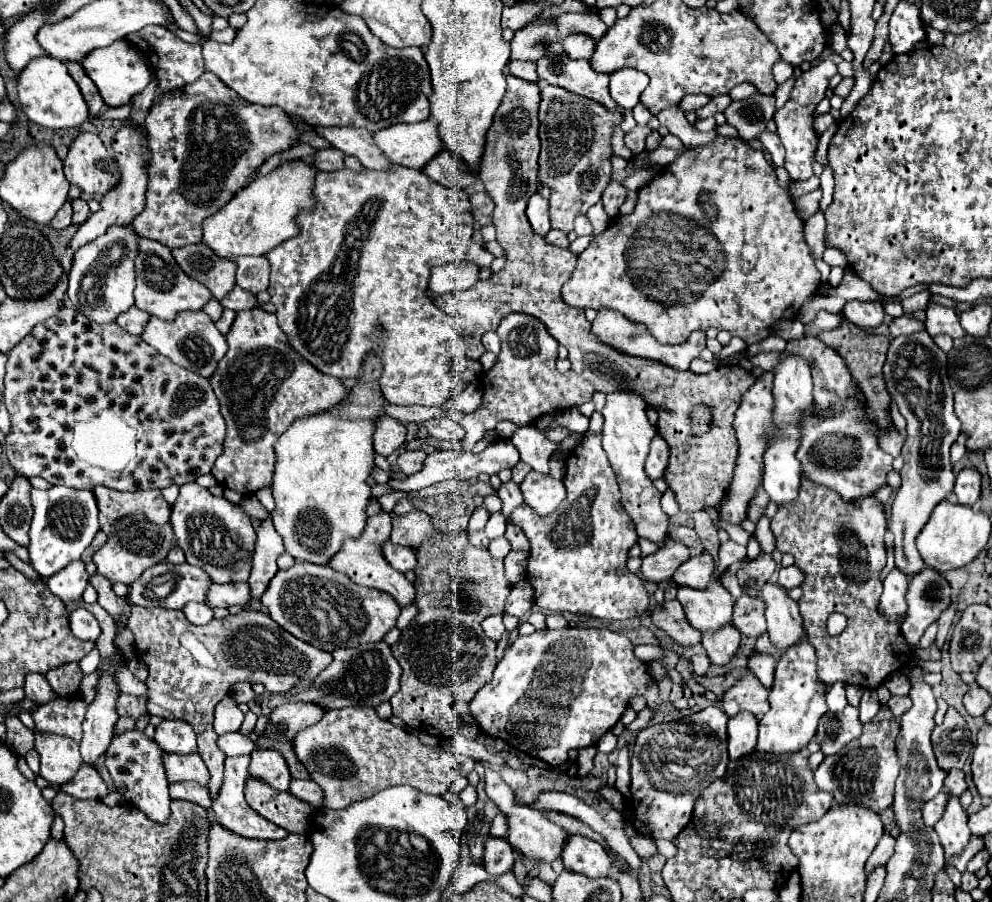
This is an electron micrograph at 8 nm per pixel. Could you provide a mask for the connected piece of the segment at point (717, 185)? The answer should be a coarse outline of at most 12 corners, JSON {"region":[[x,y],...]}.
{"region":[[717,136],[561,298],[761,342],[819,288],[787,188]]}

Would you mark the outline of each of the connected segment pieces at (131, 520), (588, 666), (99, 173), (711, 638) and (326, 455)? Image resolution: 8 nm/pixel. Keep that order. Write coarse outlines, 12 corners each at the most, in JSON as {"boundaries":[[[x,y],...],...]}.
{"boundaries":[[[95,486],[97,572],[129,586],[175,546],[159,490]],[[607,628],[519,636],[479,728],[551,766],[653,676]],[[79,132],[63,160],[65,178],[103,194],[119,170],[101,138]],[[731,624],[701,632],[709,660],[725,666],[735,656],[741,634]],[[379,360],[275,442],[273,526],[327,564],[367,522]]]}

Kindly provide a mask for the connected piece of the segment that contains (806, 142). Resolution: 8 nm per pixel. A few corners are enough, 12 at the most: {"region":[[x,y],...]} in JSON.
{"region":[[833,60],[803,72],[775,112],[785,168],[795,182],[813,176],[817,136],[811,114],[825,98]]}

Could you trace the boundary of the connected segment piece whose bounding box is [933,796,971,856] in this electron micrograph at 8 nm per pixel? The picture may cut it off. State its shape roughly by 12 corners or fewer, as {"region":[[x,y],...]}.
{"region":[[957,796],[933,828],[945,856],[967,846],[971,832]]}

